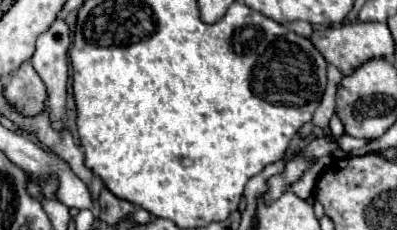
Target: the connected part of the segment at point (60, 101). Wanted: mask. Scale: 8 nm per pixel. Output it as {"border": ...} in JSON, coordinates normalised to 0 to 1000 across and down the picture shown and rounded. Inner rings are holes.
{"border":[[[141,83],[131,117],[106,143],[91,178],[91,230],[81,283],[121,378],[126,517],[141,561],[161,552],[166,500],[166,352],[171,352],[171,213],[176,213],[176,117],[161,83]]]}

